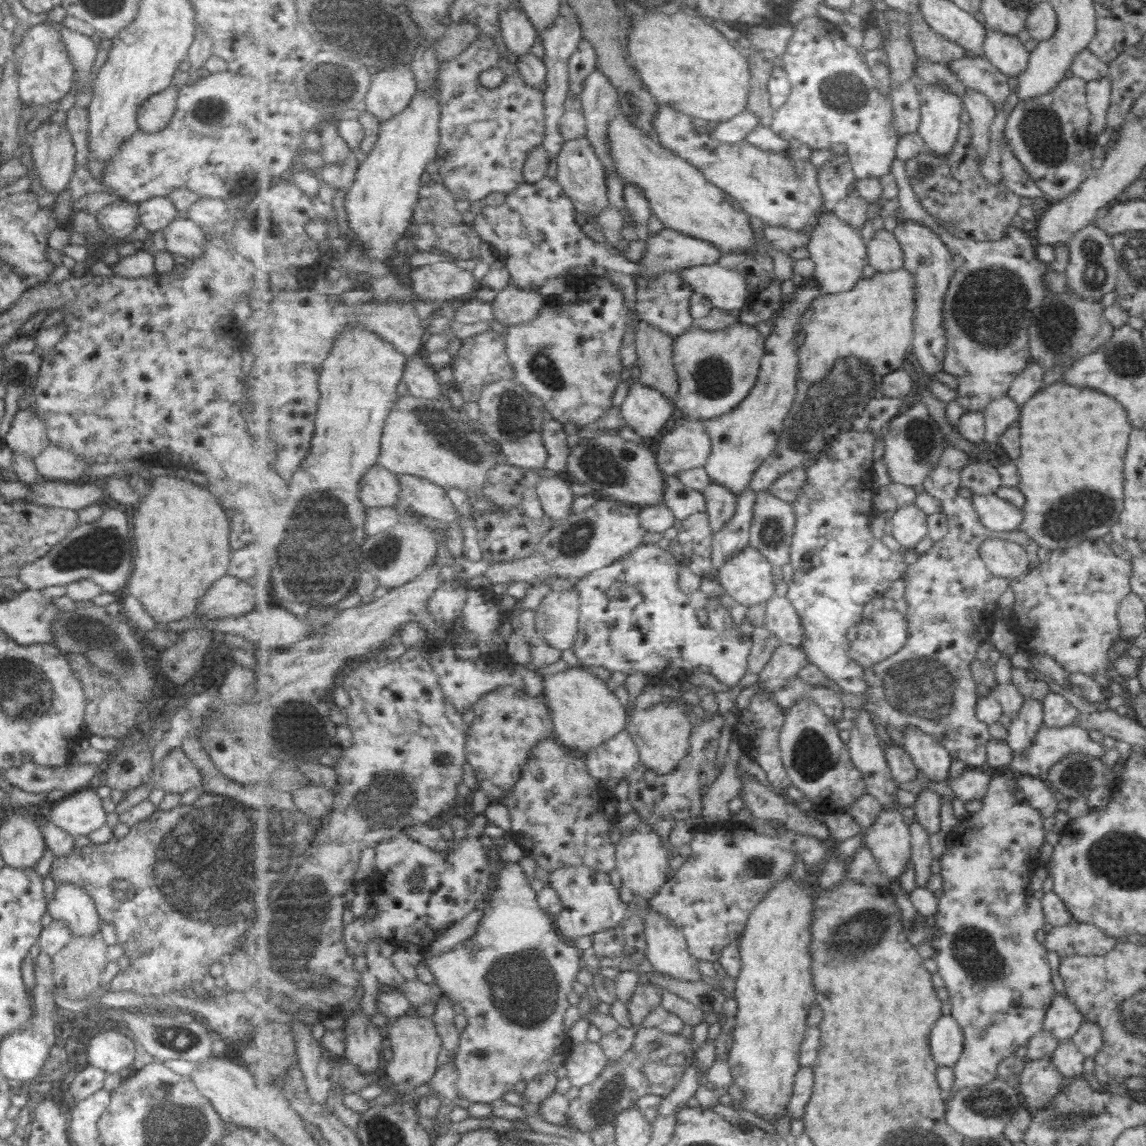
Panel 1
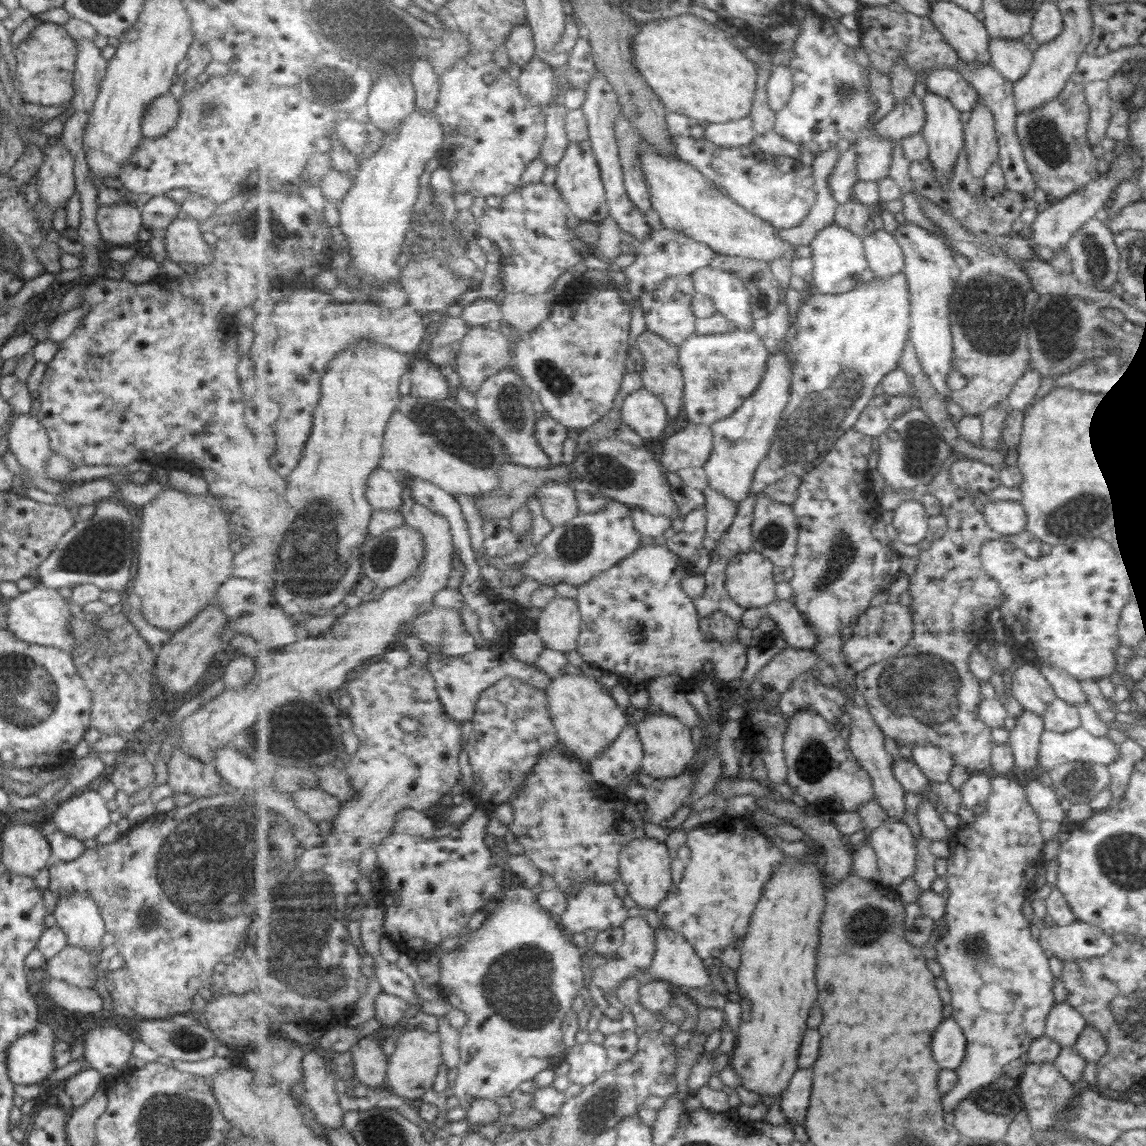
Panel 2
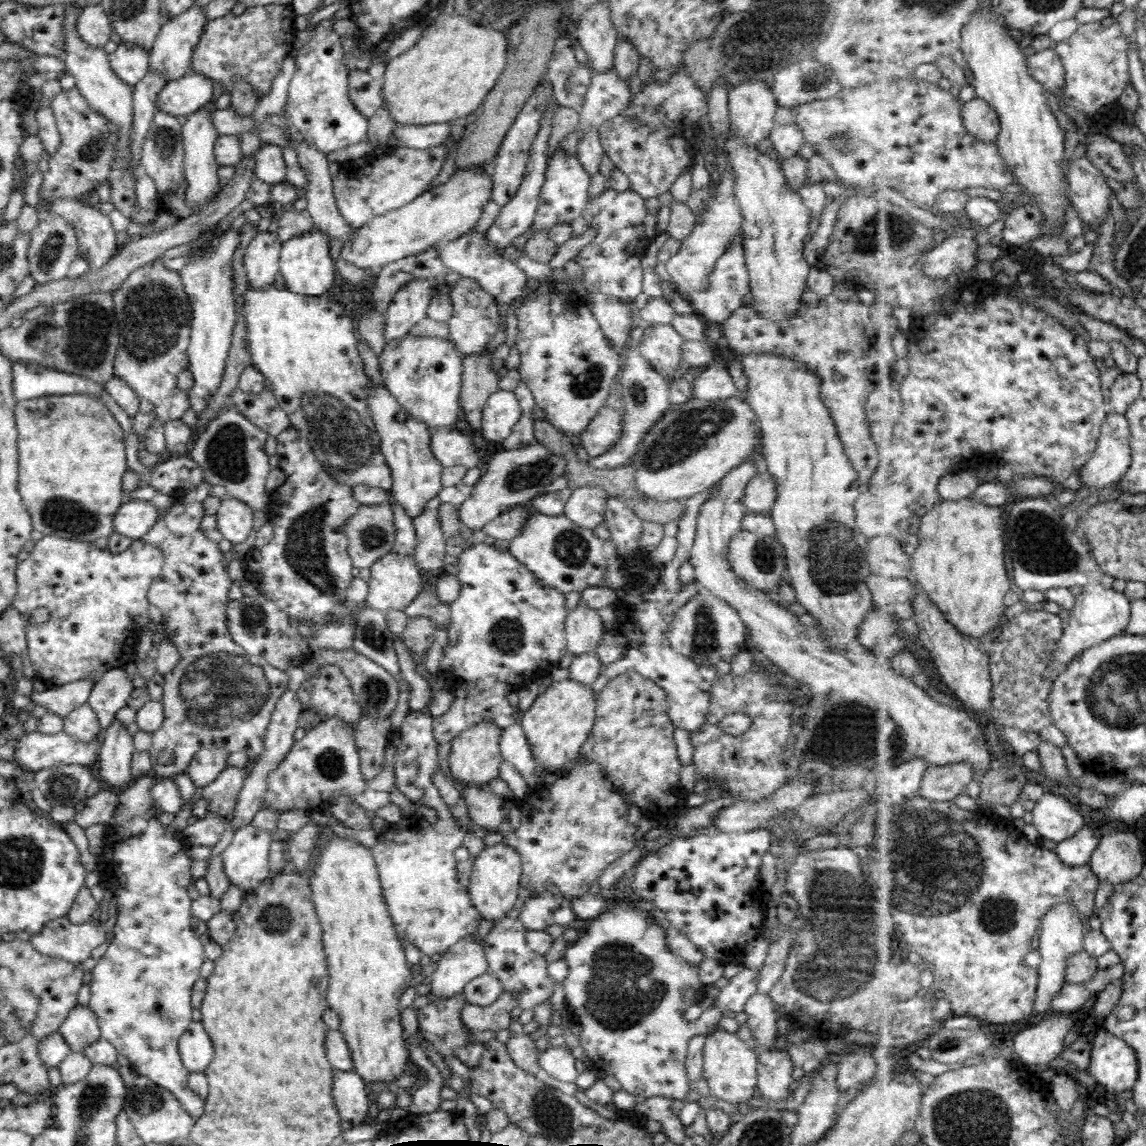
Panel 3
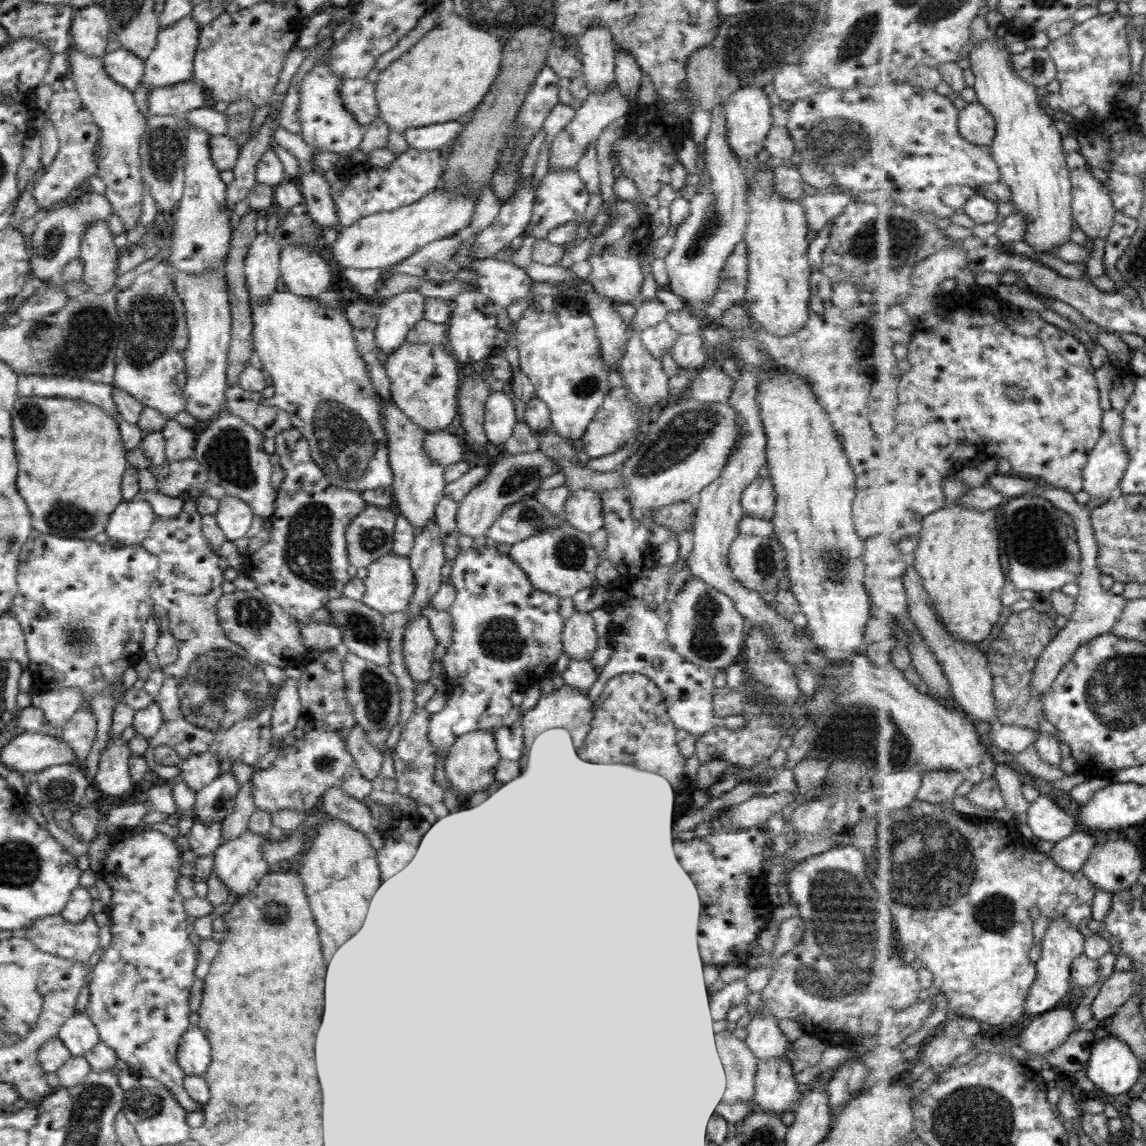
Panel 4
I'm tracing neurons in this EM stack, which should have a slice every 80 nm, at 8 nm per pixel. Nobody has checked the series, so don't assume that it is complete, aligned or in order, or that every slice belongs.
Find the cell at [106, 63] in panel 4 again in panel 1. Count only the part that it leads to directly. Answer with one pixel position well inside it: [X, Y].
[1010, 55]

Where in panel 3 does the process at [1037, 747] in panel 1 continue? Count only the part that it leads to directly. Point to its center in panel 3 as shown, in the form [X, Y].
[38, 751]

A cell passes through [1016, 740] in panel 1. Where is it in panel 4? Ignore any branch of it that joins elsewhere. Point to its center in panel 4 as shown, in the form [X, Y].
[112, 780]

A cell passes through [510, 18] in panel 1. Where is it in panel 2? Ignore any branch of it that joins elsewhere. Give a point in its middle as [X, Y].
[520, 43]

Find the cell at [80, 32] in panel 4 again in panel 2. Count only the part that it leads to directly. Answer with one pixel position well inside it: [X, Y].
[1048, 24]

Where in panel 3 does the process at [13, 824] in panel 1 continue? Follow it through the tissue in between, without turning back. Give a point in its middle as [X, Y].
[1117, 860]

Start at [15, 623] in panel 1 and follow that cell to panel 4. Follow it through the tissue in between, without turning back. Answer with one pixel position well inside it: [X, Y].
[1095, 612]

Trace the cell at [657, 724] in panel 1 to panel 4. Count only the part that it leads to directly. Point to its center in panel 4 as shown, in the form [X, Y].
[469, 765]

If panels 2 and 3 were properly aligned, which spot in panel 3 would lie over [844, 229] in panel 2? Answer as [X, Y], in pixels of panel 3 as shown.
[301, 229]

